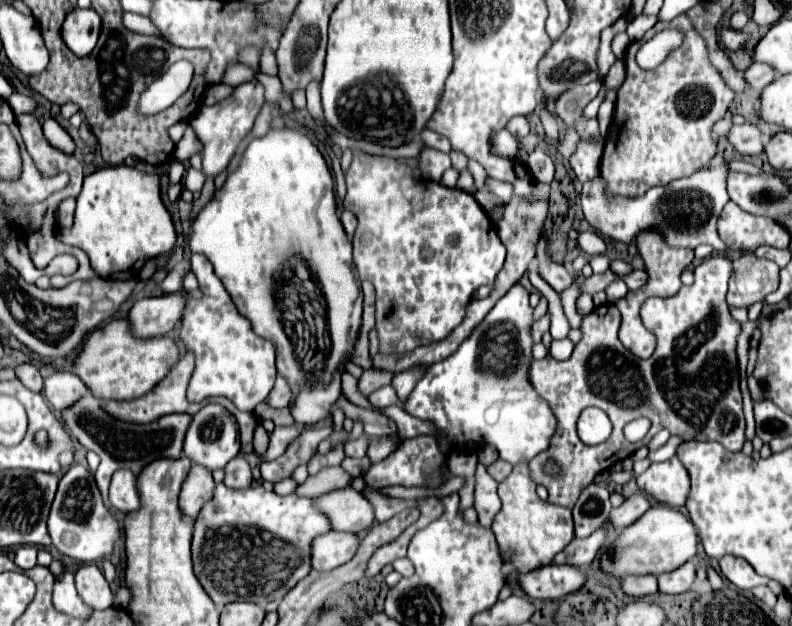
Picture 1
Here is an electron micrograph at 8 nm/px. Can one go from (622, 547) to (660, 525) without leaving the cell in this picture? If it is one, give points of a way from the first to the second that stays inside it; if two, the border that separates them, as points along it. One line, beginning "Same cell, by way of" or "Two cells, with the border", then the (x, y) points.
Same cell, by way of (642, 532)

